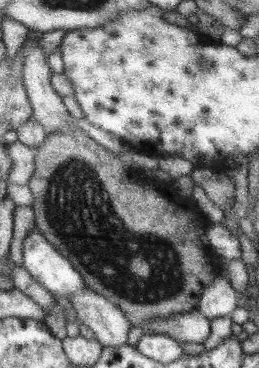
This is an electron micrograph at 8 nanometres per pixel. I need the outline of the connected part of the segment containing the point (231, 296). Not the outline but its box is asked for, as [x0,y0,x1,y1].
[198,274,238,321]

